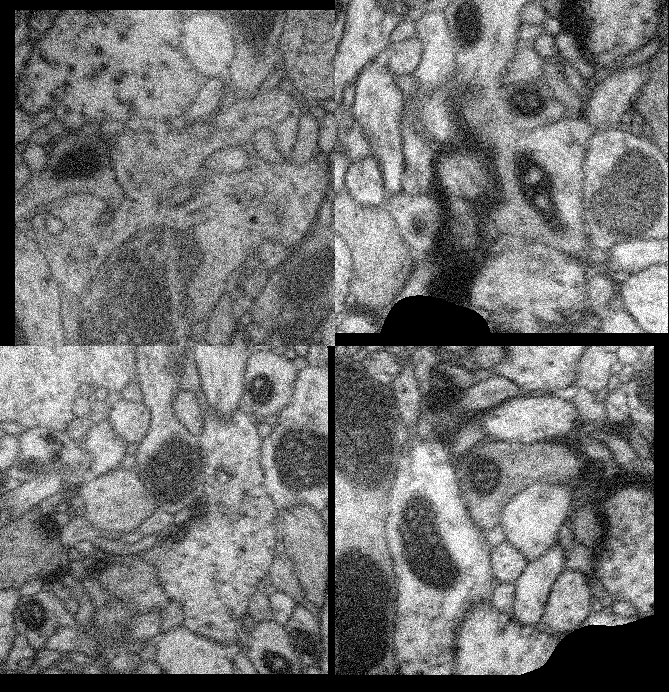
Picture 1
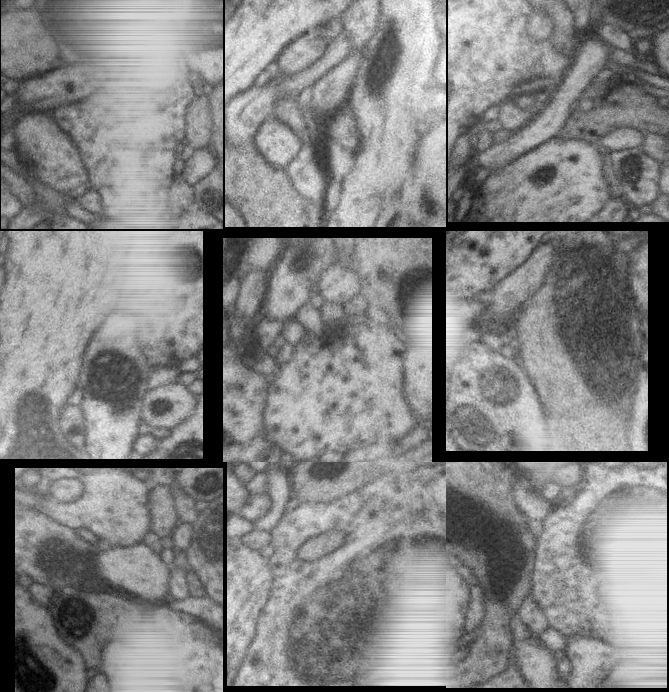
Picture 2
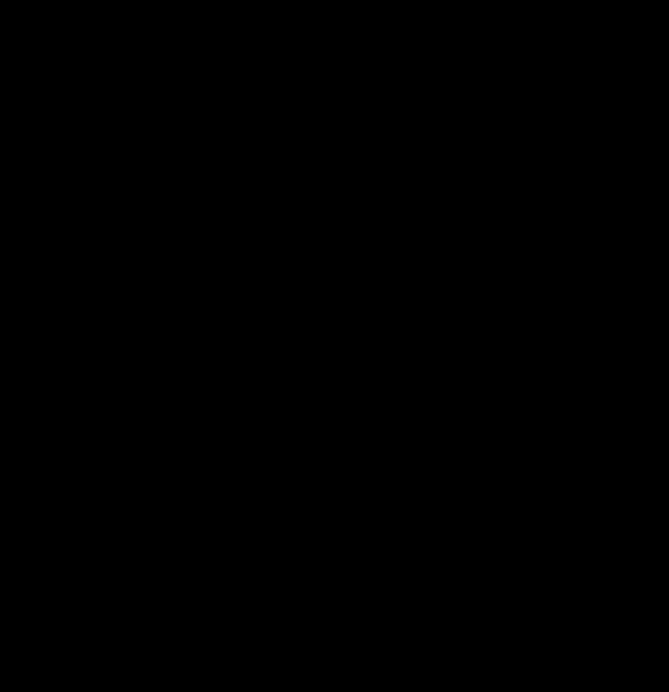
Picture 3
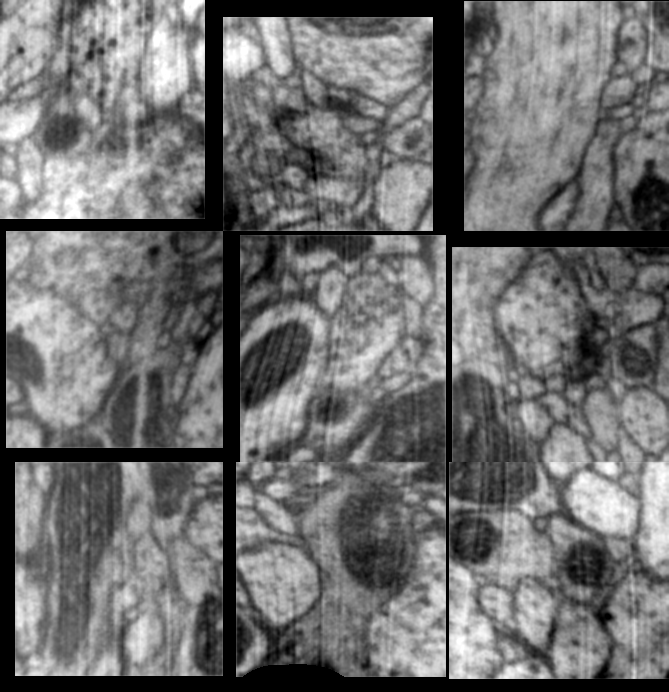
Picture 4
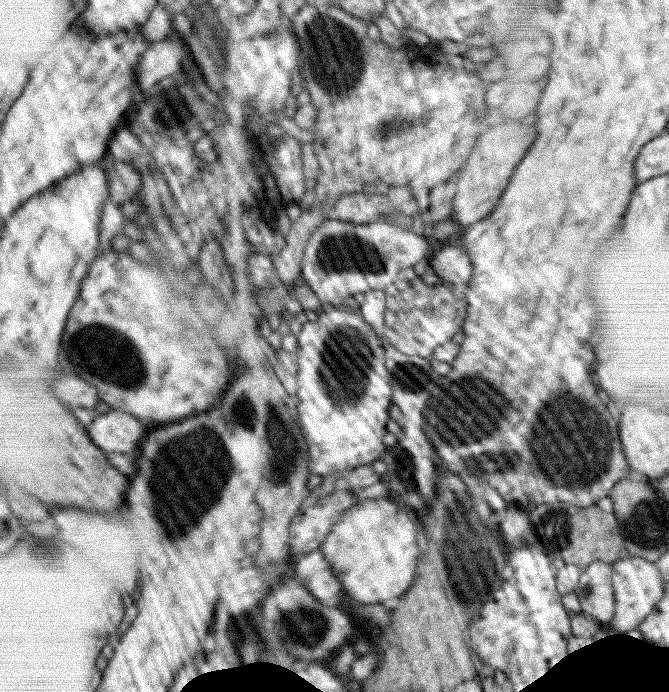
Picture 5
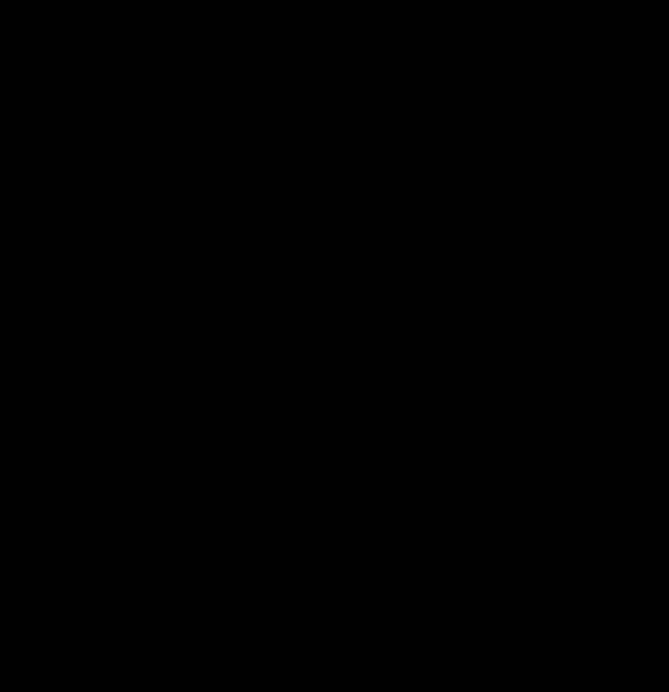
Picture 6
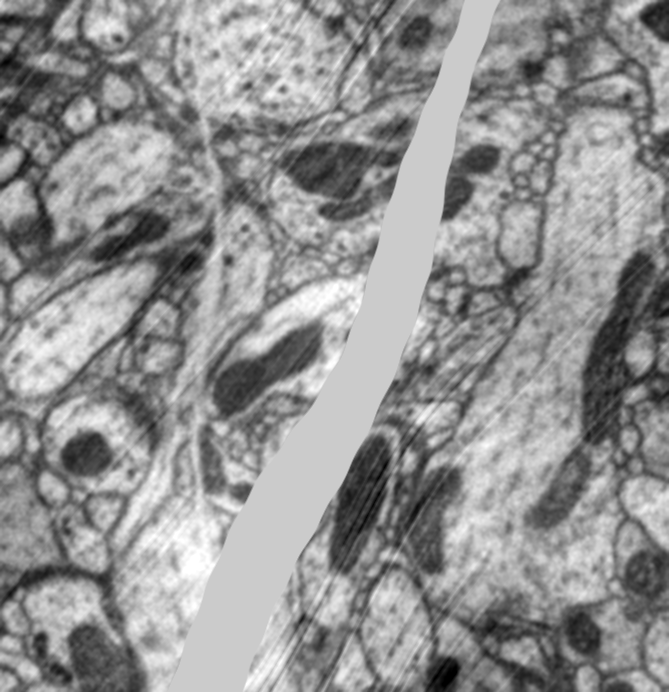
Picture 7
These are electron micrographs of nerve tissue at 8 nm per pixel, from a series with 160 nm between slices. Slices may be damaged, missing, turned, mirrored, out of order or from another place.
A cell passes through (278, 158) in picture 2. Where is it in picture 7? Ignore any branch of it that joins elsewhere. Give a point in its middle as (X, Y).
(101, 510)

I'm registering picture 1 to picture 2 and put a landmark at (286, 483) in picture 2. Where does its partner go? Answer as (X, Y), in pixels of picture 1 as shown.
(43, 164)

